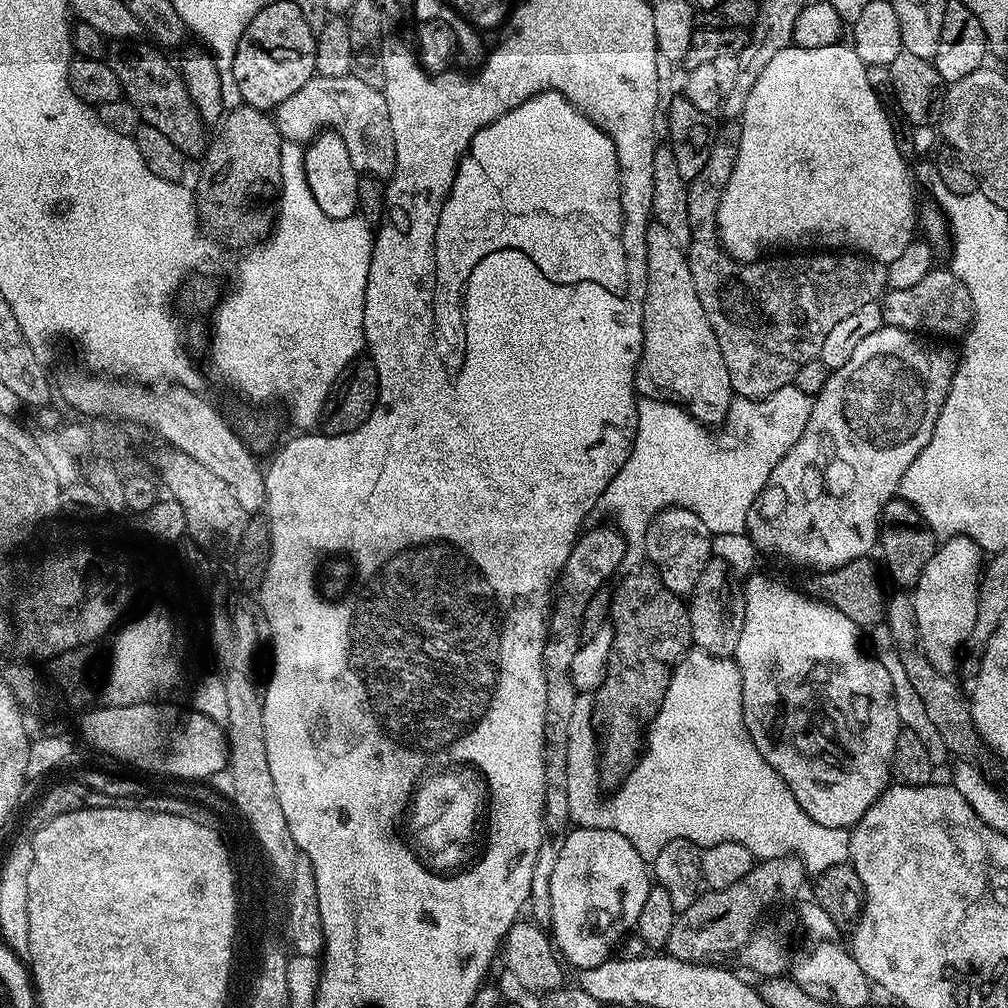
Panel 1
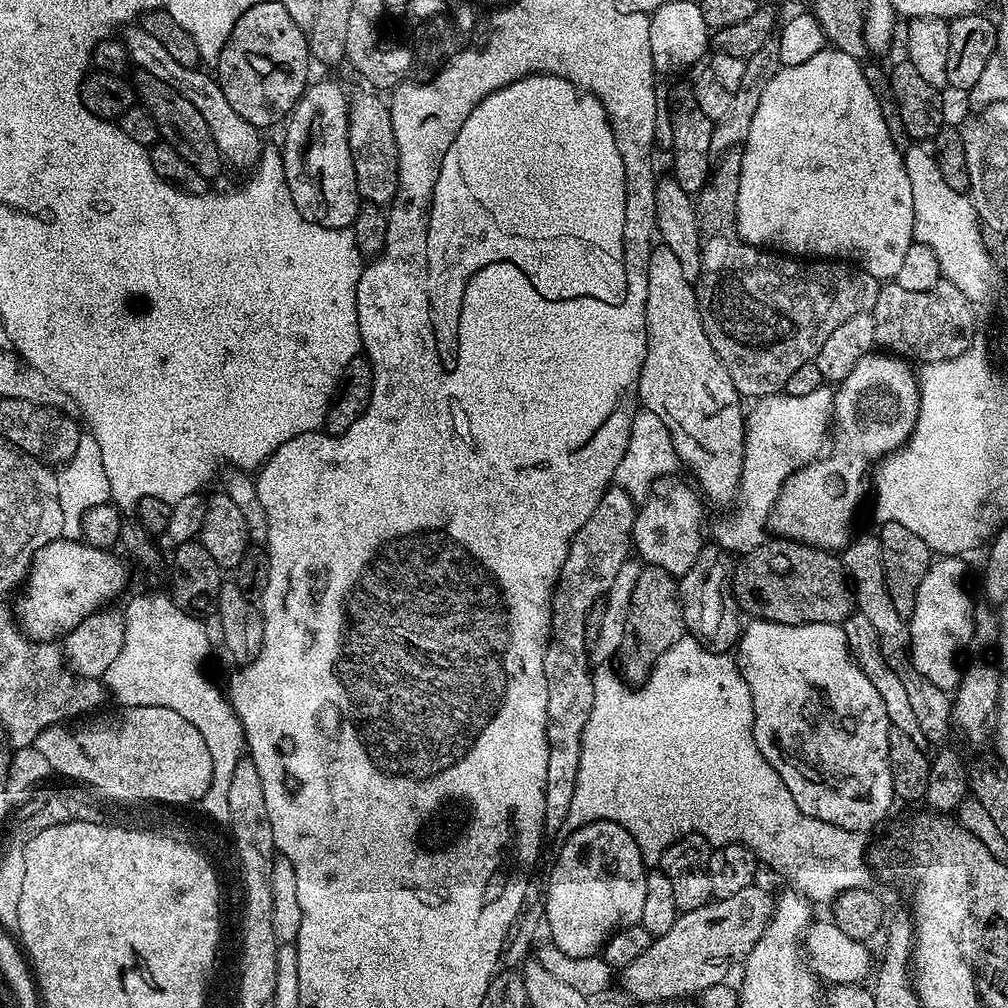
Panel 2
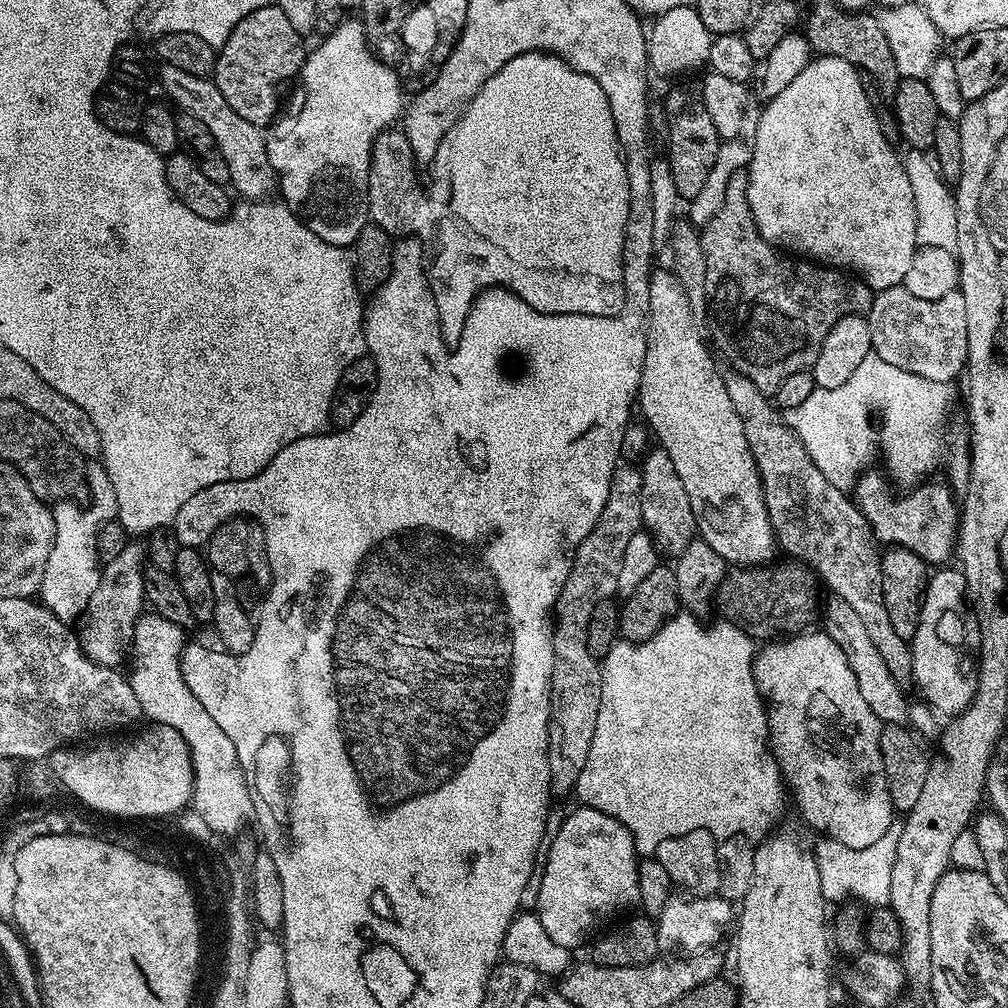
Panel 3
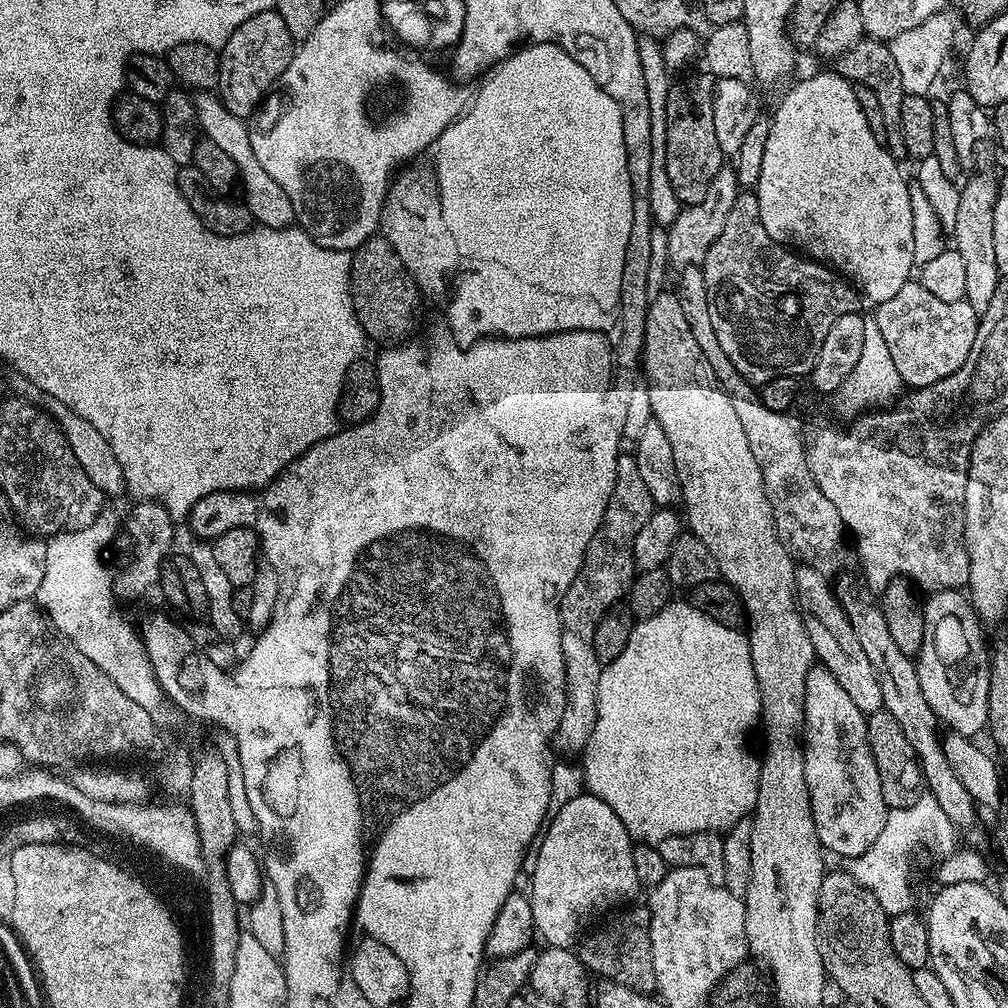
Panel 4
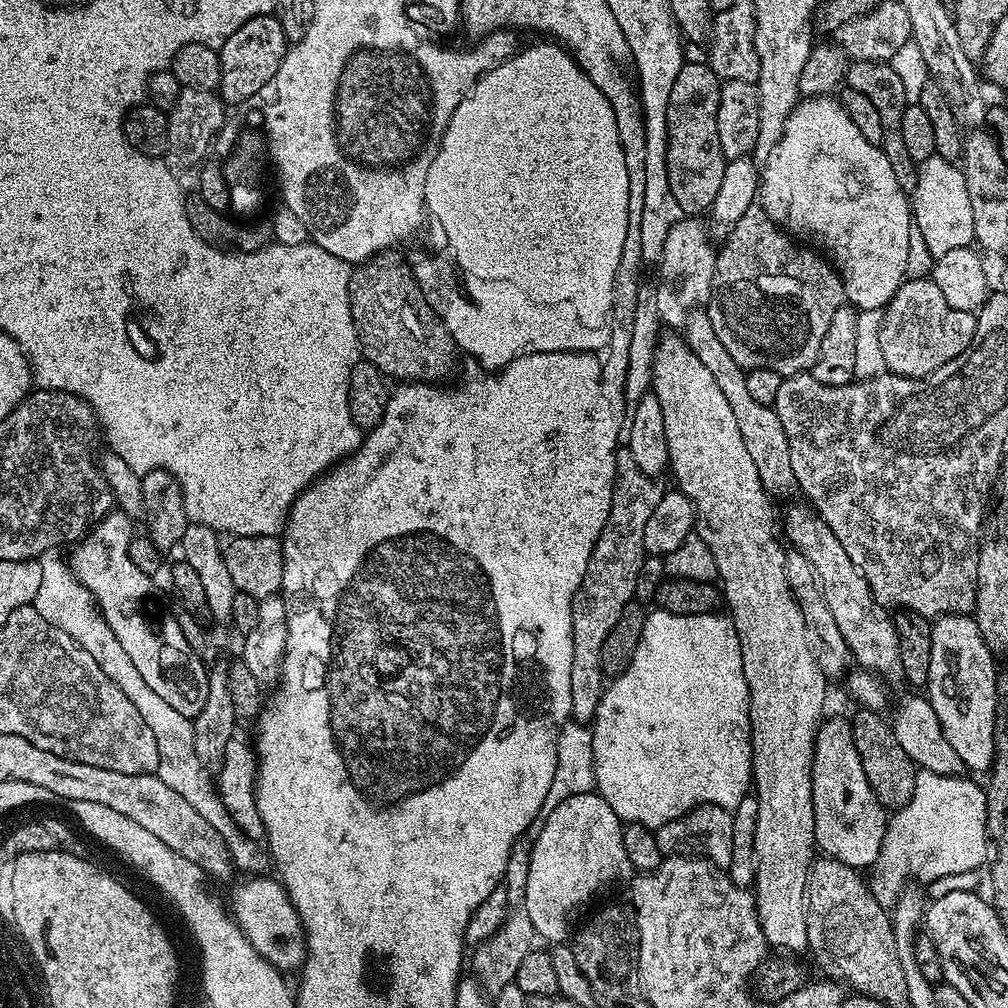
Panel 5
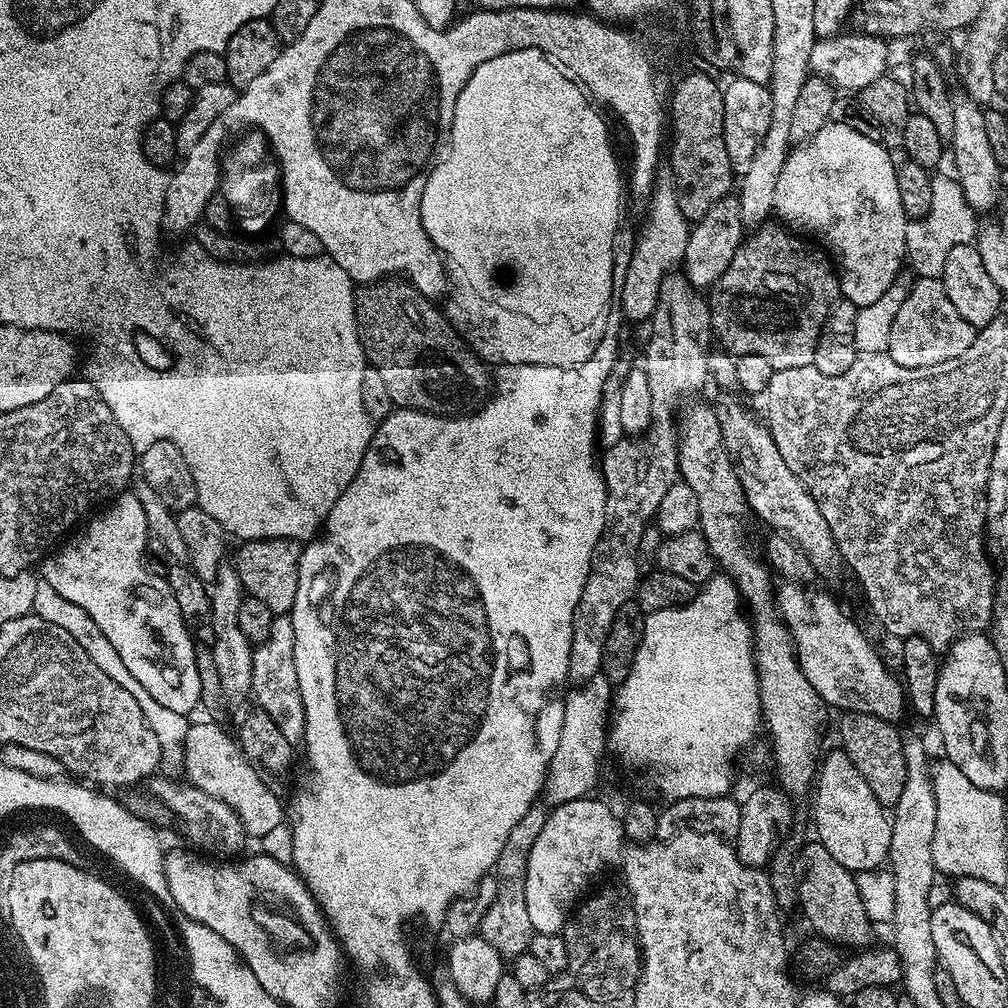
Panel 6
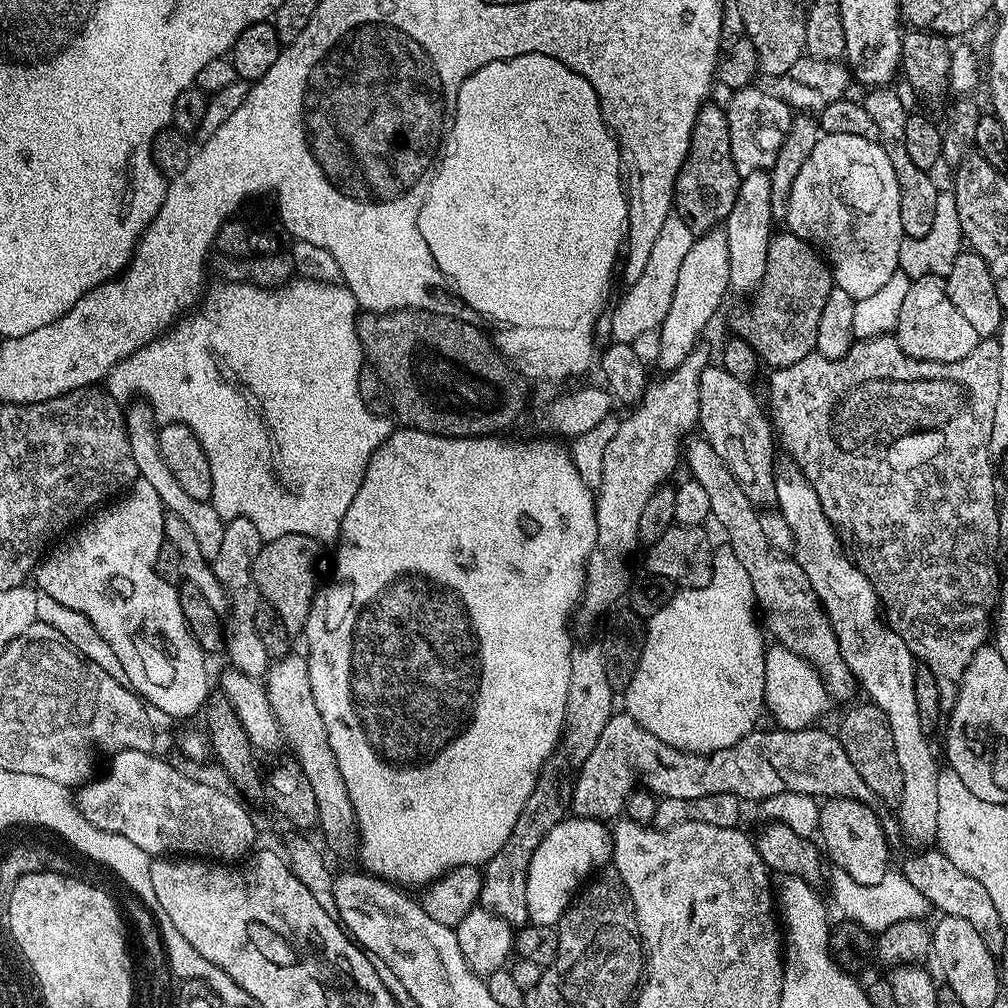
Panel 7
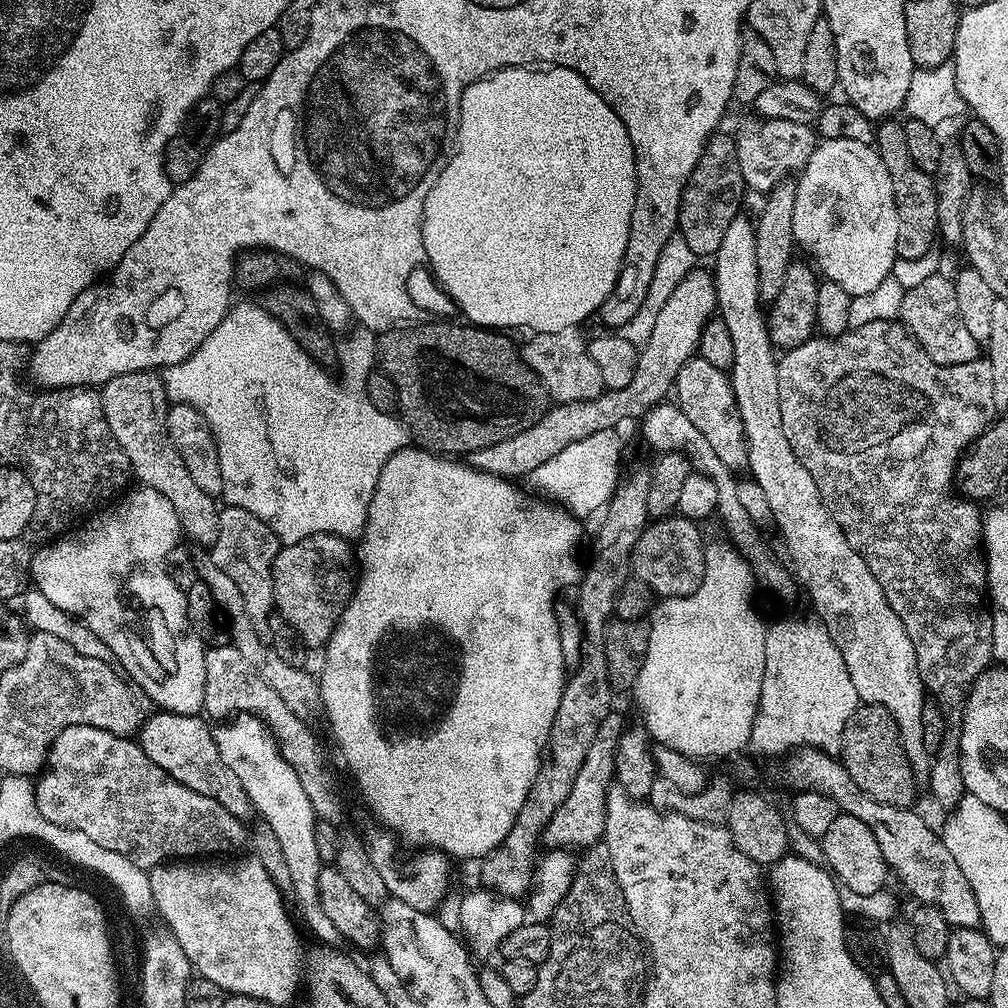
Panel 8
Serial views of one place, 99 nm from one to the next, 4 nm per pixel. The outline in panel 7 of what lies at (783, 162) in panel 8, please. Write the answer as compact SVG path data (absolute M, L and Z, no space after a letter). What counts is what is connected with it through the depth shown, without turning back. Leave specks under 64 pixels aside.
M749 86L737 88L726 103L728 125L730 126L730 158L734 158L734 166L741 178L755 172L768 172L774 166L774 158L778 158L778 150L782 150L782 142L792 125L794 109L775 91Z

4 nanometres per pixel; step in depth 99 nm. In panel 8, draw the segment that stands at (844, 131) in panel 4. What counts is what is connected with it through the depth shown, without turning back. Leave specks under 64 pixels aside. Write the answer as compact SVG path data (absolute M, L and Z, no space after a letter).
M846 138L821 139L817 143L814 154L810 154L796 180L792 238L799 251L801 248L806 255L812 256L811 263L823 279L838 282L838 286L842 286L842 290L852 297L870 294L870 290L878 287L878 282L892 275L897 259L898 210L894 206L890 174L875 147L862 142L850 142Z

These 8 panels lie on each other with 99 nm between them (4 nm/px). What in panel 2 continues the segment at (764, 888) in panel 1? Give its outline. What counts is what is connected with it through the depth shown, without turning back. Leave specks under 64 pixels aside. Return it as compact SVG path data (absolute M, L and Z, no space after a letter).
M760 887L738 890L730 898L713 898L694 910L680 912L666 934L655 937L640 957L622 969L629 994L644 1004L690 998L694 992L702 994L715 984L725 983L729 979L728 971L748 956L772 921L773 893Z

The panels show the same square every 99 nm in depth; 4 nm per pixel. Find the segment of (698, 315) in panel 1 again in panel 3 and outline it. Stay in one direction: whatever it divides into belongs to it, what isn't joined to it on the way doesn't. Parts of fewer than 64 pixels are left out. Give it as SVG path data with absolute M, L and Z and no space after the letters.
M657 267L650 278L650 310L646 314L648 322L648 341L646 342L646 358L642 366L642 378L640 379L640 391L638 393L638 412L642 417L643 423L650 429L651 435L658 439L659 447L666 450L666 454L670 454L670 459L674 462L674 470L678 470L678 478L682 478L682 486L686 486L686 494L690 498L690 510L694 510L694 518L696 519L696 530L699 539L705 540L710 546L710 550L714 550L714 554L718 554L724 559L725 565L728 566L764 566L769 563L768 560L772 556L772 548L774 549L774 537L772 535L772 527L770 526L770 518L766 510L766 502L764 501L764 488L760 484L760 471L756 469L754 458L748 449L746 442L746 430L742 430L742 418L738 418L738 410L734 410L734 402L730 402L730 394L726 394L726 386L721 369L716 369L716 364L712 361L713 349L700 341L701 325L694 318L694 314L690 310L690 302L686 298L686 290L682 290L682 282L678 282L678 278L667 267Z

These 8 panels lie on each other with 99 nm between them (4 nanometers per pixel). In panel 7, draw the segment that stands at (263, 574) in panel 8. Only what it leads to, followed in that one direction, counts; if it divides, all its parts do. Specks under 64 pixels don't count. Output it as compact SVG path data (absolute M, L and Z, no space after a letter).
M234 518L225 523L222 546L211 561L214 574L218 582L222 582L230 605L230 615L226 620L226 657L232 663L229 665L235 671L257 678L263 677L270 667L266 646L262 646L262 638L258 638L256 633L256 615L262 601L258 586L254 582L252 563L254 558L258 558L261 543L258 530L254 530L254 522L246 518Z

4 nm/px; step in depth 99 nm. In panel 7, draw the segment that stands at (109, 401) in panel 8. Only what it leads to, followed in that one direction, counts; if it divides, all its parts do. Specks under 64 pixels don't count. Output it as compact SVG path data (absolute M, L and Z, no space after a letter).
M146 402L139 403L132 404L129 408L127 405L124 418L124 425L128 428L130 452L134 454L134 462L136 463L139 479L150 482L150 486L154 486L154 490L158 490L158 498L162 498L165 509L168 512L178 514L178 518L182 518L182 522L186 522L186 527L193 532L202 554L206 554L206 558L212 561L218 554L218 549L222 546L222 534L224 533L226 522L218 514L218 510L211 502L190 498L190 494L186 494L186 490L182 490L182 485L178 482L178 478L174 478L170 466L166 466L166 462L160 453L158 421L152 415L152 407Z

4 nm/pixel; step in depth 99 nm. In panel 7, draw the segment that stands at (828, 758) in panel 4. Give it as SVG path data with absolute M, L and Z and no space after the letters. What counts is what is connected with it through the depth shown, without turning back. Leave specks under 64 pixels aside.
M850 797L825 799L820 804L819 839L822 841L823 851L833 865L846 870L854 882L865 886L881 881L884 872L889 871L888 847L890 841L884 835L884 825L881 817L871 803L852 800Z

